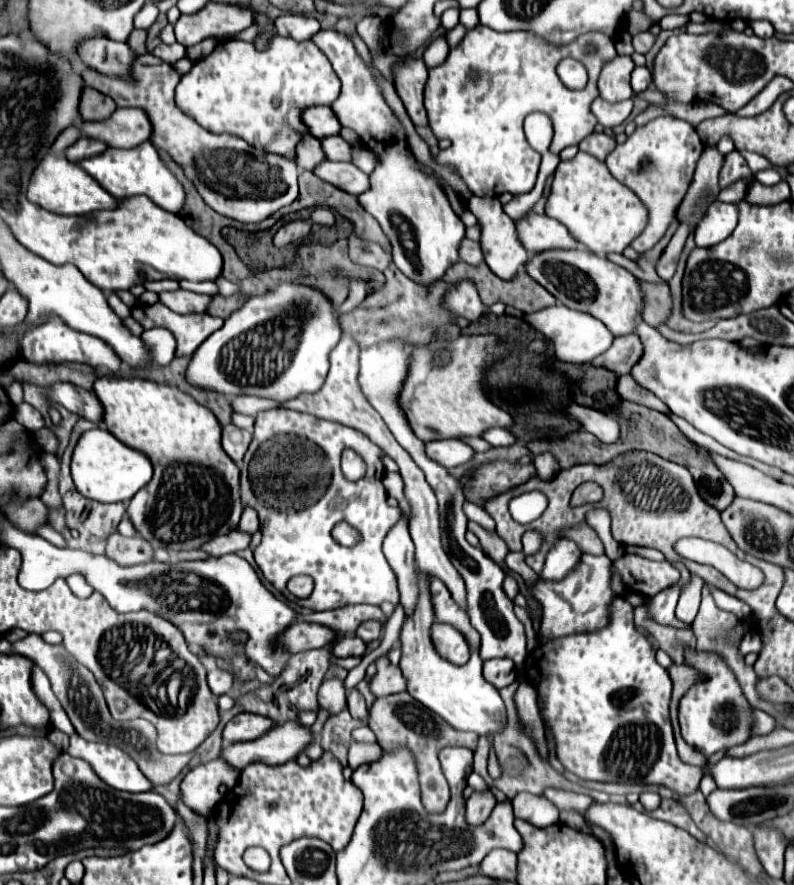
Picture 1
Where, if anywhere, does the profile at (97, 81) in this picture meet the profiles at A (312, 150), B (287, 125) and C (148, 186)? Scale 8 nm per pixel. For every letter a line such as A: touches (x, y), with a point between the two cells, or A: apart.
A: touches (296, 165)
B: touches (222, 132)
C: touches (153, 145)

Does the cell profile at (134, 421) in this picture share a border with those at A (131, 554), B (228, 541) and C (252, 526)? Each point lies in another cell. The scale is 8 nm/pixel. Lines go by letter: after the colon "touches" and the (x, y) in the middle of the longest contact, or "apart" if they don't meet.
A: touches (146, 541)
B: touches (218, 535)
C: touches (240, 517)

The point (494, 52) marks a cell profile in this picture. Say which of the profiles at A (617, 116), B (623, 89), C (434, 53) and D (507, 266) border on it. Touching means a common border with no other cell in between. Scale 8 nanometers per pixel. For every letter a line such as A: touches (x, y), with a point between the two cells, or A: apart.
A: touches (592, 111)
B: touches (598, 78)
C: touches (442, 62)
D: touches (484, 196)

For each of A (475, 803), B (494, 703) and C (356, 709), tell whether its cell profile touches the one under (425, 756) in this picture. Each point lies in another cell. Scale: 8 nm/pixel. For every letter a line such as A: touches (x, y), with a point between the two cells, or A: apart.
A: apart
B: touches (440, 715)
C: touches (368, 714)

